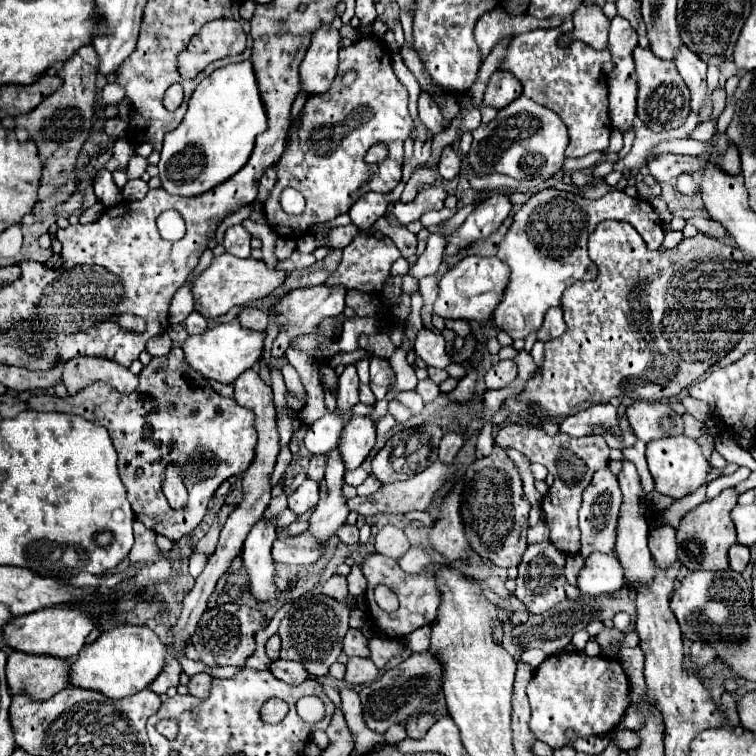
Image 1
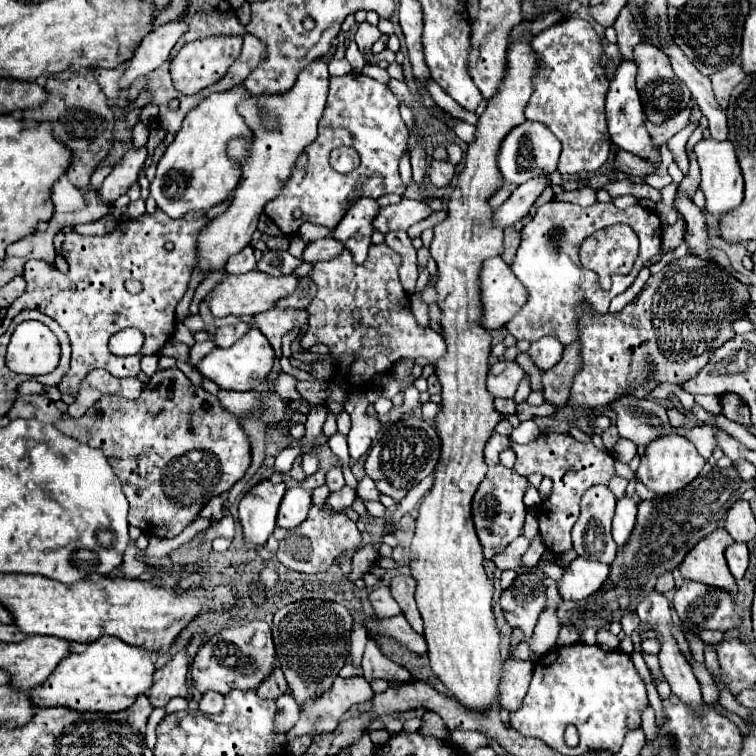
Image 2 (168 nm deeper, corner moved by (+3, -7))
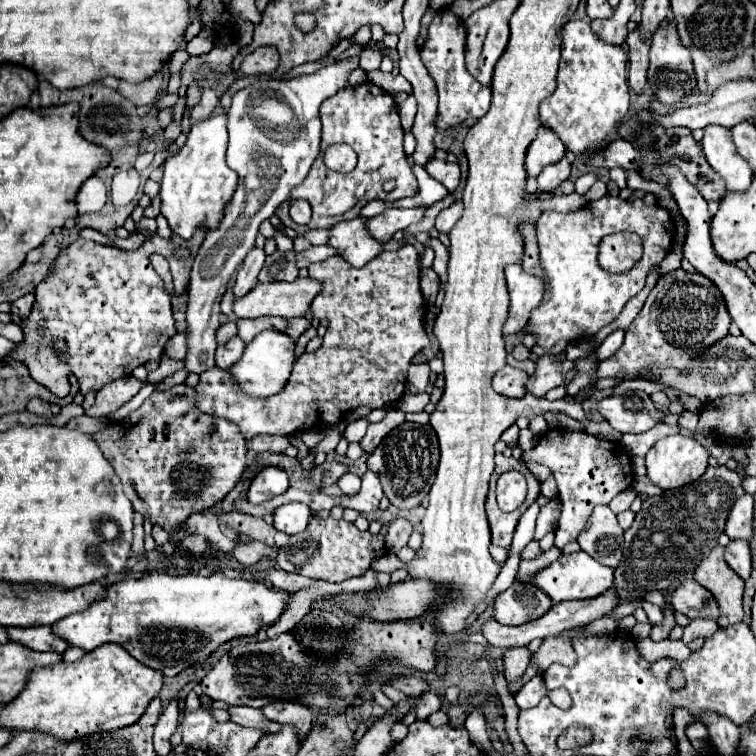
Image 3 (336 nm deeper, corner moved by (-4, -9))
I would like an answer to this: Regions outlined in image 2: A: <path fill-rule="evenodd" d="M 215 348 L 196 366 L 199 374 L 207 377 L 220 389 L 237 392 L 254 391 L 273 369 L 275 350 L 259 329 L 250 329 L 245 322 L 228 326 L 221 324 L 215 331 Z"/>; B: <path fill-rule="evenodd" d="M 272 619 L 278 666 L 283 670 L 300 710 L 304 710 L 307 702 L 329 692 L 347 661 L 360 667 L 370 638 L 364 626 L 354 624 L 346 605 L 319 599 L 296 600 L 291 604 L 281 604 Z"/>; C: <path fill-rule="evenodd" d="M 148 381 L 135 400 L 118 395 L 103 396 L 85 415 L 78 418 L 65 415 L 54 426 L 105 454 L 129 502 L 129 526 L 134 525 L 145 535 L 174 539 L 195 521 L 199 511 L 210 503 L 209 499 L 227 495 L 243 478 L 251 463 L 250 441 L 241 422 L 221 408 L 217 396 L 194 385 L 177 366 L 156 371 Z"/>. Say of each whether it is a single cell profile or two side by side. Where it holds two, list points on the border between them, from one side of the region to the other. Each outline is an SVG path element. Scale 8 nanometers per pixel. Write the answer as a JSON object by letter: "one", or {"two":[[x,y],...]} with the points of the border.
{"A":{"two":[[250,330],[245,332],[231,346],[215,347]]},"B":{"two":[[354,624],[349,637],[349,659]]},"C":"one"}

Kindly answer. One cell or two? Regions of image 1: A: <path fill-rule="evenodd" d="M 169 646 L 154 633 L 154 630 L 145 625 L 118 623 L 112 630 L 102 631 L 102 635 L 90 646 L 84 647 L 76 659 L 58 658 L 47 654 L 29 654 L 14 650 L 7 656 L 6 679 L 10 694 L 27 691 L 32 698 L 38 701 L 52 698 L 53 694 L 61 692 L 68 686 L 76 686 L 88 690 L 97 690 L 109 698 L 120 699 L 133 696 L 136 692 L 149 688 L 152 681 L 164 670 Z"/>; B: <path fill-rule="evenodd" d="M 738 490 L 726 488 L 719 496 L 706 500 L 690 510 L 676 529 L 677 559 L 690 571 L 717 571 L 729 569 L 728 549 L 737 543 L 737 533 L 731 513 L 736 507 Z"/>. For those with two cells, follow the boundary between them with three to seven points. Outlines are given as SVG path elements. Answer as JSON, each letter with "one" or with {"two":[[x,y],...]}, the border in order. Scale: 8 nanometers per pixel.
{"A":{"two":[[73,659],[69,667],[70,685]]},"B":"one"}

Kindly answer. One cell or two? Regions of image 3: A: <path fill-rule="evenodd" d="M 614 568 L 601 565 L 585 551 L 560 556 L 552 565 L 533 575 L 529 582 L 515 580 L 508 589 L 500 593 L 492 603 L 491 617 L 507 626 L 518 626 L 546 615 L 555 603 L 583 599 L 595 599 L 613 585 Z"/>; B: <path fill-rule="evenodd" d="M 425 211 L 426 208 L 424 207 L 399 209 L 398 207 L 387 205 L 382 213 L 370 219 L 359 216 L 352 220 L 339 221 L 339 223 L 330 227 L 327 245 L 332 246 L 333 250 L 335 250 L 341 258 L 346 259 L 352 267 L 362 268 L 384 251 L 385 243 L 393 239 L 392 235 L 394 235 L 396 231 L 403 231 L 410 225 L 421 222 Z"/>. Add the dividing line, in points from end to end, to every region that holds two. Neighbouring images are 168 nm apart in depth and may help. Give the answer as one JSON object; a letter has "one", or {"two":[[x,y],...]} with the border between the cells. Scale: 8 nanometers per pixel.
{"A":{"two":[[528,582],[535,584],[553,603]]},"B":{"two":[[367,219],[366,228],[377,240],[384,243]]}}

